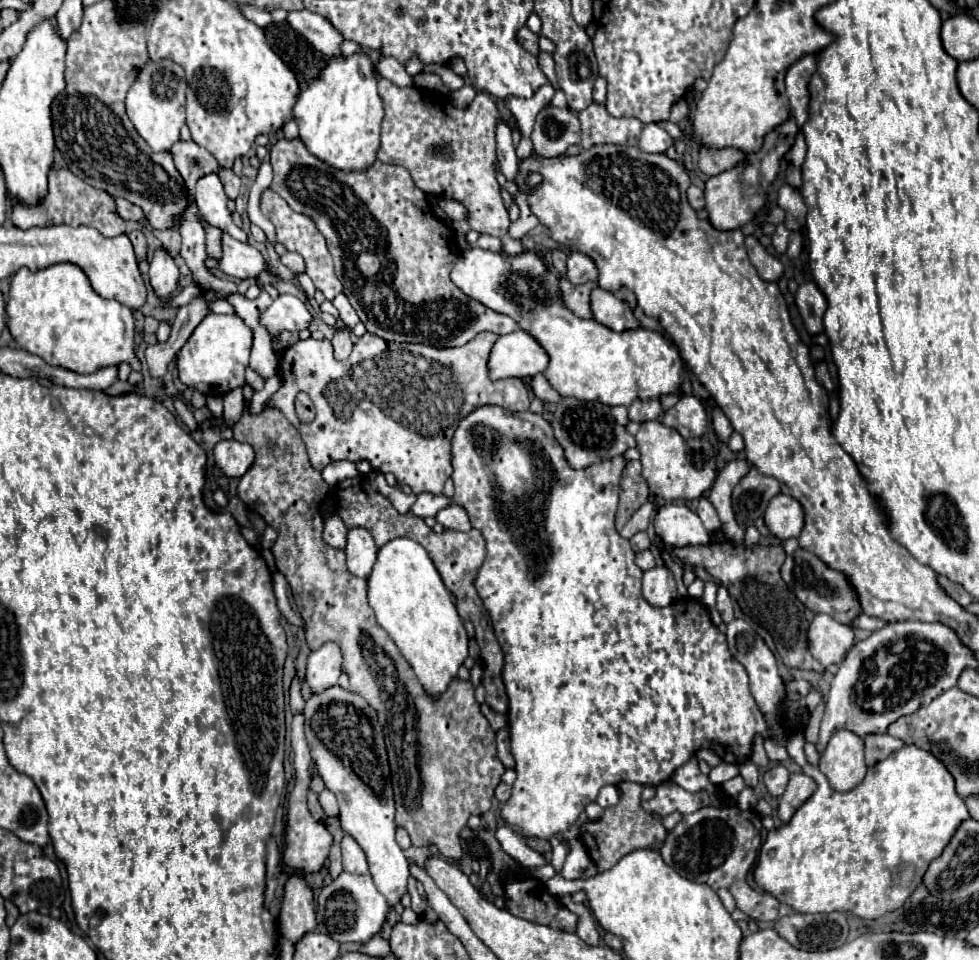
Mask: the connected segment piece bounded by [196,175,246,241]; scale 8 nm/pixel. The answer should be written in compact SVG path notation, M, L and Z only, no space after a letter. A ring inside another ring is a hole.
M206 175L196 183L196 205L200 209L200 215L206 223L212 227L218 227L226 233L230 233L238 241L246 241L246 233L234 225L232 215L226 207L226 193L218 179L218 175Z

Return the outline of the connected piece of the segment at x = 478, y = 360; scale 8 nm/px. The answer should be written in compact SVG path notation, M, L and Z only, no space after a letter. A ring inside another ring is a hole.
M482 331L476 339L468 341L464 347L432 347L424 343L394 343L384 341L372 333L364 333L354 345L352 355L338 361L328 339L304 339L286 347L280 357L280 389L268 399L268 407L278 409L284 417L300 431L302 441L308 449L310 463L314 469L322 471L328 463L348 459L366 459L372 469L380 473L392 473L398 483L410 485L416 495L432 493L442 495L446 479L452 475L450 465L450 439L458 423L480 405L500 405L506 411L528 411L530 393L522 379L498 379L492 381L488 375L488 355L496 343L498 335ZM300 391L306 391L316 407L316 419L302 423L294 411L294 399Z

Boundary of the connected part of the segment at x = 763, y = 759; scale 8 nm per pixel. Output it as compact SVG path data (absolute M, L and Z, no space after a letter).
M756 737L754 739L754 745L752 745L752 757L750 757L758 767L768 767L770 765L770 759L764 751L764 739L762 737Z

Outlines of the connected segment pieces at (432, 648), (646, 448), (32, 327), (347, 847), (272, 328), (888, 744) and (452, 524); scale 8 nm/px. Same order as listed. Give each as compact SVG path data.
M398 537L378 549L378 559L368 577L368 603L374 609L378 625L388 631L388 635L398 645L406 661L412 665L424 689L430 695L440 695L442 691L446 691L448 683L456 677L458 667L468 657L468 635L466 635L464 622L452 603L450 593L444 587L440 573L436 571L432 559L428 557L428 551L424 551L420 543L408 537Z
M648 421L640 425L636 441L642 461L642 475L646 477L652 495L662 497L664 501L694 501L712 487L716 479L716 449L708 439L684 439L678 431L672 431L672 427L664 427L660 421Z
M58 263L42 271L28 271L22 267L10 285L10 299L6 305L8 329L14 341L28 353L42 357L52 367L64 367L82 375L96 373L102 367L130 363L134 371L140 371L140 361L134 355L134 315L132 309L118 303L116 299L104 299L90 287L84 271L72 263Z
M344 835L342 839L342 859L344 859L344 871L348 873L368 873L368 861L362 851L362 847L352 839L350 835Z
M278 295L278 299L274 299L274 303L260 315L260 325L270 337L280 335L280 331L302 331L310 321L312 315L296 295Z
M876 733L876 735L866 735L864 737L864 745L866 745L866 765L872 767L878 761L886 759L888 755L892 755L894 751L898 751L900 747L904 747L904 743L888 733Z
M454 503L444 507L444 511L438 511L436 521L442 523L446 529L456 529L456 531L470 531L472 529L466 511Z

